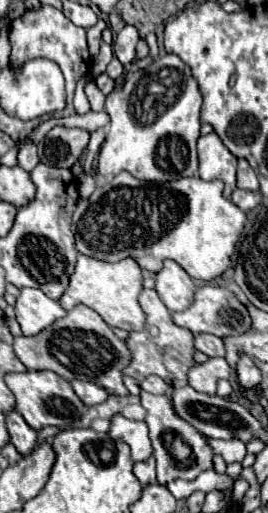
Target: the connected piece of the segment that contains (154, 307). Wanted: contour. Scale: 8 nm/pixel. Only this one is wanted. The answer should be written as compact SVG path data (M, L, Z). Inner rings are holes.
M143 289L139 295L141 309L147 315L145 329L143 331L131 331L129 337L125 339L125 345L131 351L131 363L127 369L123 369L123 375L143 379L147 375L157 375L167 381L169 389L179 389L187 385L187 371L193 367L193 333L189 329L177 327L171 321L169 309L163 305L155 289Z

